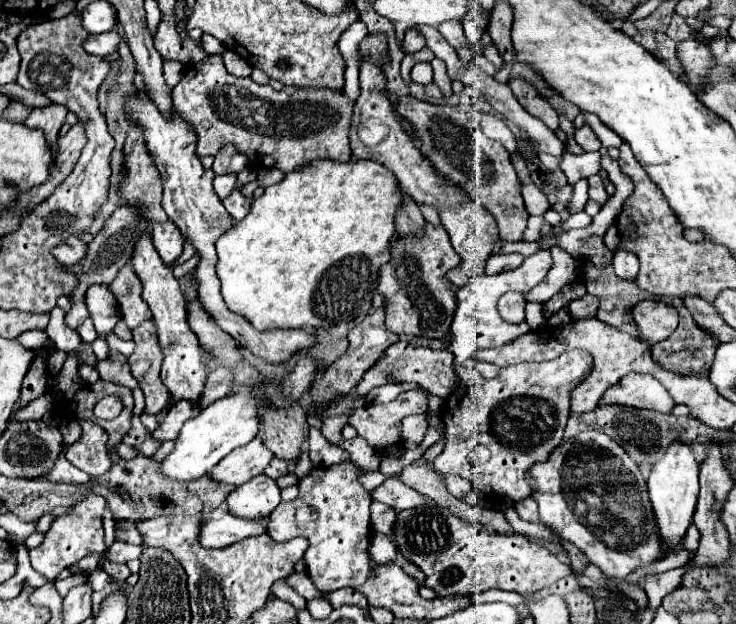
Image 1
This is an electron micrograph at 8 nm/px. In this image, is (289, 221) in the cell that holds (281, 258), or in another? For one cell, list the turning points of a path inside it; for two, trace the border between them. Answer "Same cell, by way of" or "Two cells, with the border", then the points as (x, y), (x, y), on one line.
Same cell, by way of (282, 242)

